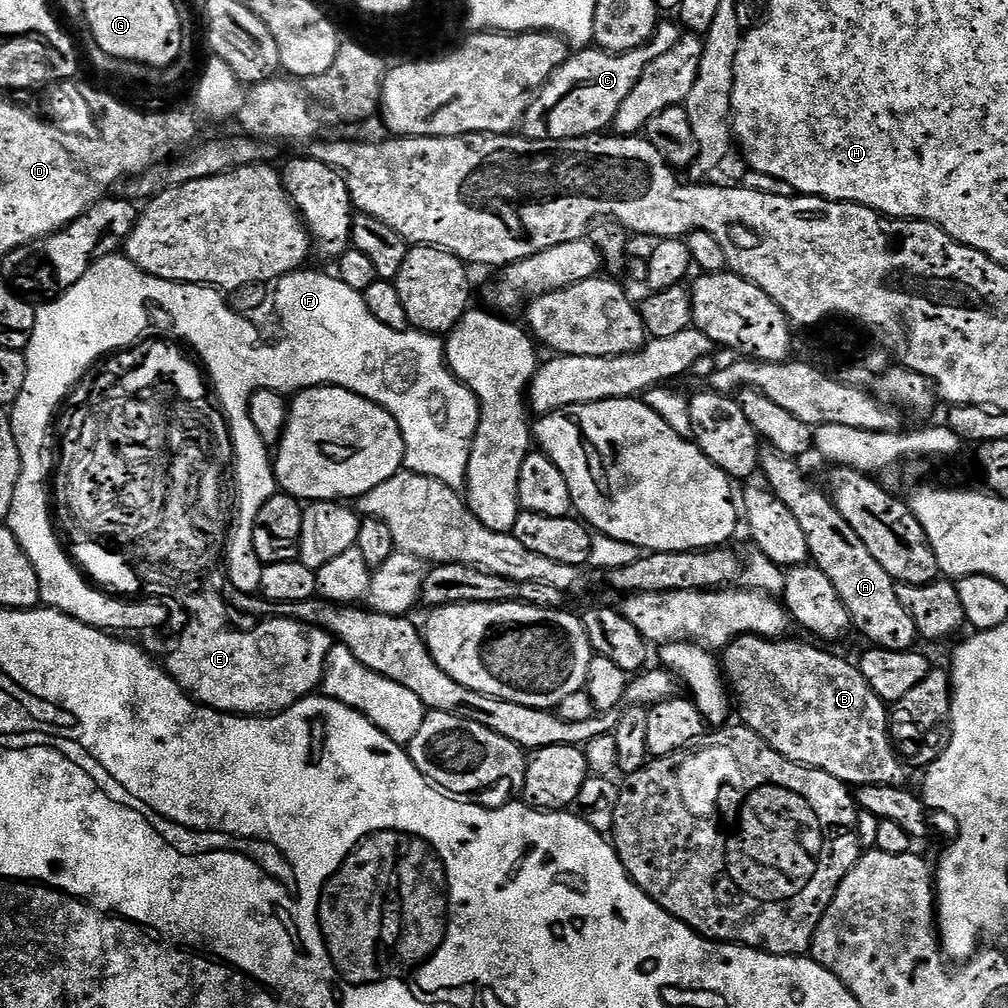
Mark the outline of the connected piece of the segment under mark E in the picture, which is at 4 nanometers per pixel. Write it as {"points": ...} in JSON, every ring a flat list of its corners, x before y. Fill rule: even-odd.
{"points":[[221,602,204,604,185,626,184,633,180,636,180,645,168,656,168,675,196,703,213,708,215,712,260,718,265,714,279,714,284,709,291,708,321,687,324,667,334,643,328,633,297,620,279,618,268,618,257,623,260,625,253,632,231,632,224,628,224,607]]}

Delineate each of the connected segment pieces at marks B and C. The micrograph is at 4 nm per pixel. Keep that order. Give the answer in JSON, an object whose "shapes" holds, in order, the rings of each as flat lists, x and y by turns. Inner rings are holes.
{"shapes":[[[740,636,738,637,732,644,728,645,727,648,723,649,722,652,722,672,723,675,726,677,726,684,727,687,730,689,731,695,734,697,734,708,740,711,740,720,739,723,743,725,745,728,749,728,751,732,754,734,758,734,758,738,762,738,765,740,766,743,773,748,778,754,782,754,787,760,792,760,796,764,804,764,808,768,817,768,818,770,822,770,826,774,830,774,834,778,838,778,843,782,843,784,849,786,855,786,855,784,873,784,876,788,892,788,895,789,897,786,895,784,900,784,904,780,904,768,906,769,906,764,903,759,898,755,895,744,892,743,892,733,890,731,890,708,889,705,884,703,882,698,878,698,878,694,874,694,874,690,870,690,870,686,866,682,866,678,862,678,862,674,860,673,859,667,855,663,852,664,848,660,843,660,840,656,835,656,832,652,823,652,820,647,817,646,815,643,812,644,799,644,796,640,788,640,789,638,769,638,767,636]],[[661,22,657,24,656,35,651,40,629,52,601,52,595,46,573,51,568,61,554,70,532,105,524,111,522,135,528,140,573,140,611,129,618,106,622,106,630,90,638,86,638,78,646,74,650,62,674,50,681,35,679,23]]]}

